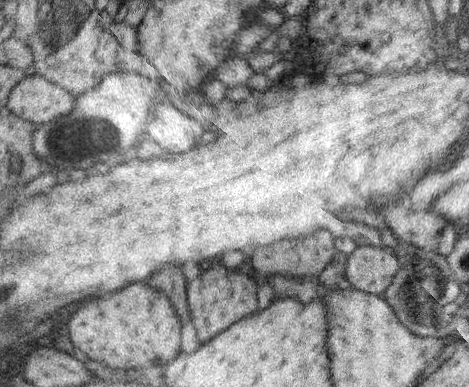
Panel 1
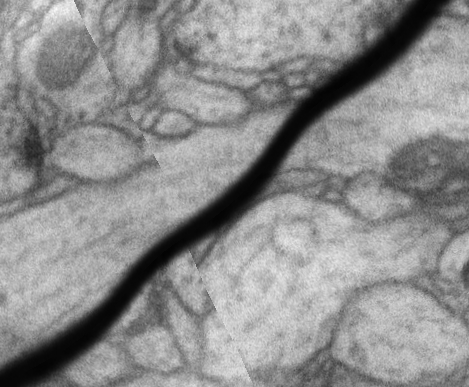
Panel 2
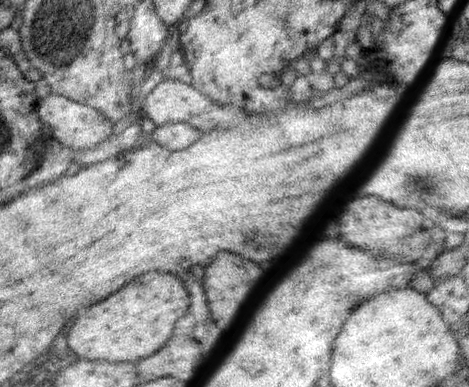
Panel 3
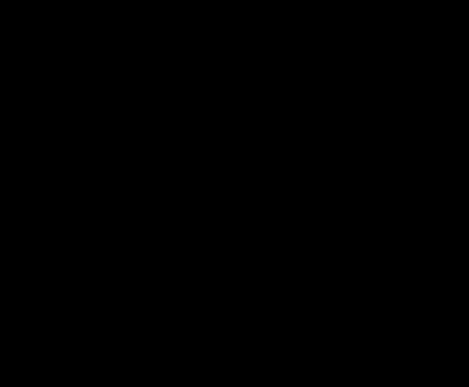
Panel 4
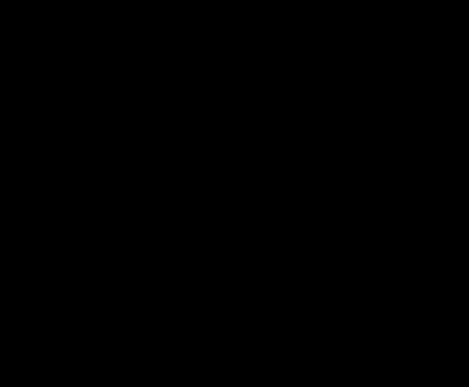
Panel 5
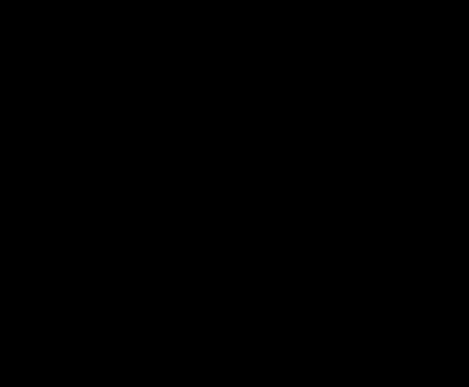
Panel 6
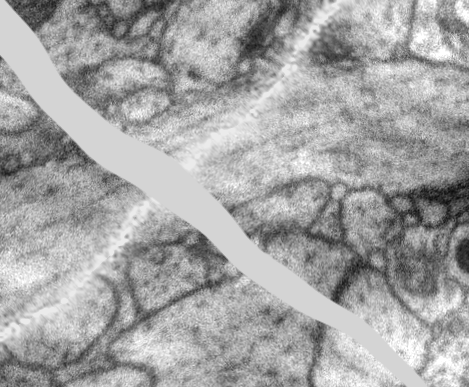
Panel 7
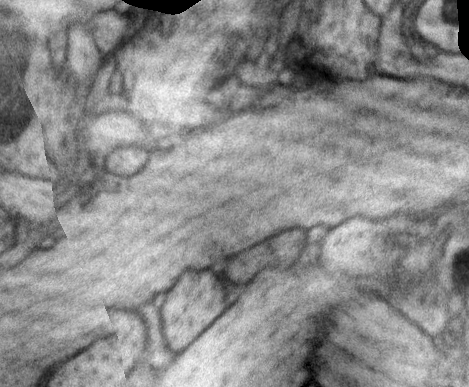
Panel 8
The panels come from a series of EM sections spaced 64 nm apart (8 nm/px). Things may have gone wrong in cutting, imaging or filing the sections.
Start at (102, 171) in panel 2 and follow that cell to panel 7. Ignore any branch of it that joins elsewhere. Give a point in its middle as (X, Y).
(3, 111)

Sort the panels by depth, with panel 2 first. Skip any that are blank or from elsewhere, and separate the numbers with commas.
2, 3, 8, 7, 1

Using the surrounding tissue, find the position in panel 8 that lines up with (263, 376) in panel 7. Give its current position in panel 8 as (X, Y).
(265, 378)

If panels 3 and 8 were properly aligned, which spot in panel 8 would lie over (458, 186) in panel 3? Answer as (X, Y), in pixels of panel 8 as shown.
(435, 192)

